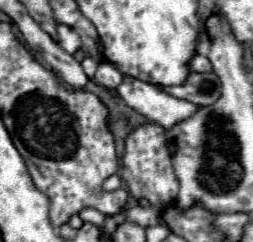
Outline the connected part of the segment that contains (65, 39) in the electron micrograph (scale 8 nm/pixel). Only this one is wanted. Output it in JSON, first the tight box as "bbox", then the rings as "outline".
{"bbox":[58,25,80,53],"outline":[[[58,25],[58,45],[66,51],[66,53],[76,53],[76,49],[80,47],[80,37],[66,25]]]}

